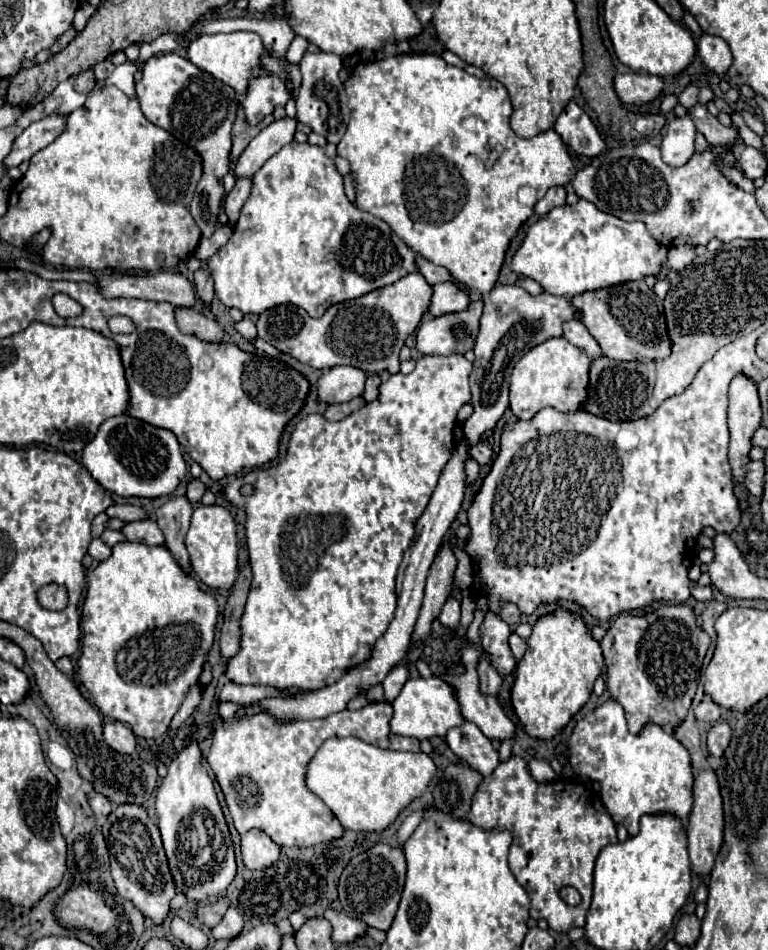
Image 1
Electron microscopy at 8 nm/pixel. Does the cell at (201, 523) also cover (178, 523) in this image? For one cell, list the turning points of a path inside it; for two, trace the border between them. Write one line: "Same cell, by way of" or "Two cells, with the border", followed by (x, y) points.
Two cells, with the border (192, 573), (189, 553), (185, 546), (185, 538), (191, 525), (195, 505)

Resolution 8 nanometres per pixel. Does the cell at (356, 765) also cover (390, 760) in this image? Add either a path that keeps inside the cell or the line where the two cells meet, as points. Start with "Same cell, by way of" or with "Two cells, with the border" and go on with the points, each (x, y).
Same cell, by way of (365, 773)

